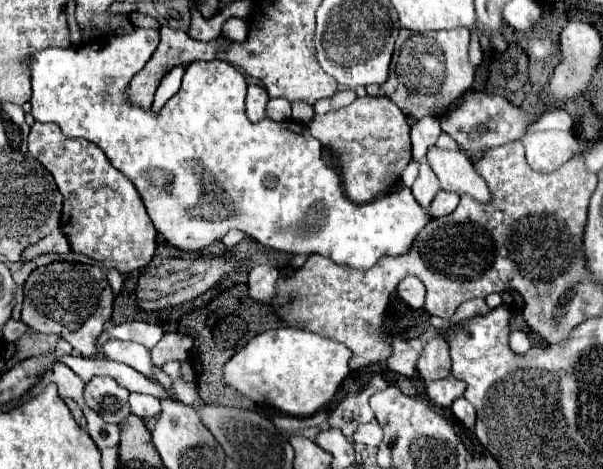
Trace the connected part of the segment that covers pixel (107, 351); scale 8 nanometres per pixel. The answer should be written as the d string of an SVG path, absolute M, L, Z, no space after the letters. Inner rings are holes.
M108 340L108 342L102 344L100 350L102 350L102 354L106 358L122 362L122 364L128 364L134 370L142 372L144 376L154 378L152 376L154 364L150 362L150 352L142 344L138 344L138 342L126 342L126 340Z

